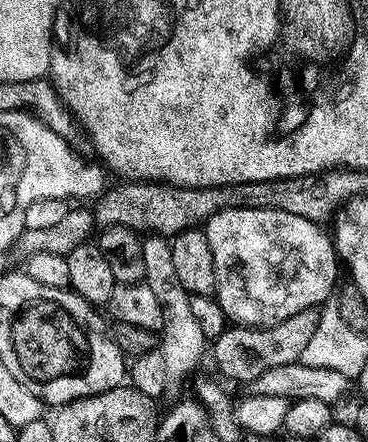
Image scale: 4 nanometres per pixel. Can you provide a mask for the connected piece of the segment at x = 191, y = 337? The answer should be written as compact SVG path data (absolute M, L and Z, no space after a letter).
M147 236L143 238L145 252L145 281L163 309L163 329L158 339L157 348L161 352L161 360L165 360L165 376L168 383L175 384L182 378L187 378L199 366L203 358L203 349L208 349L209 339L203 335L197 324L193 311L189 308L191 295L181 288L181 280L177 280L177 271L173 264L171 243L163 236Z

